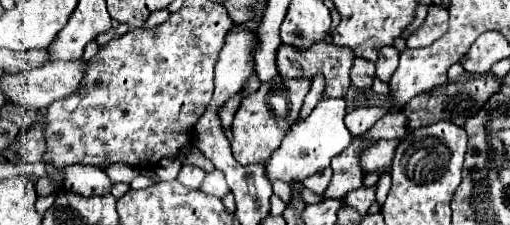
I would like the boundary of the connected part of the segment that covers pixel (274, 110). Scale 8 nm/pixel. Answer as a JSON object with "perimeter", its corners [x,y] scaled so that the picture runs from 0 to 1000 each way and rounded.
{"perimeter":[[[543,338],[535,373],[512,373],[512,391],[473,444],[473,471],[457,524],[457,622],[453,667],[465,720],[473,729],[520,729],[527,693],[551,649],[559,587],[575,560],[575,533],[586,524],[586,489],[594,471],[594,436],[606,409],[606,356],[555,356]]]}

